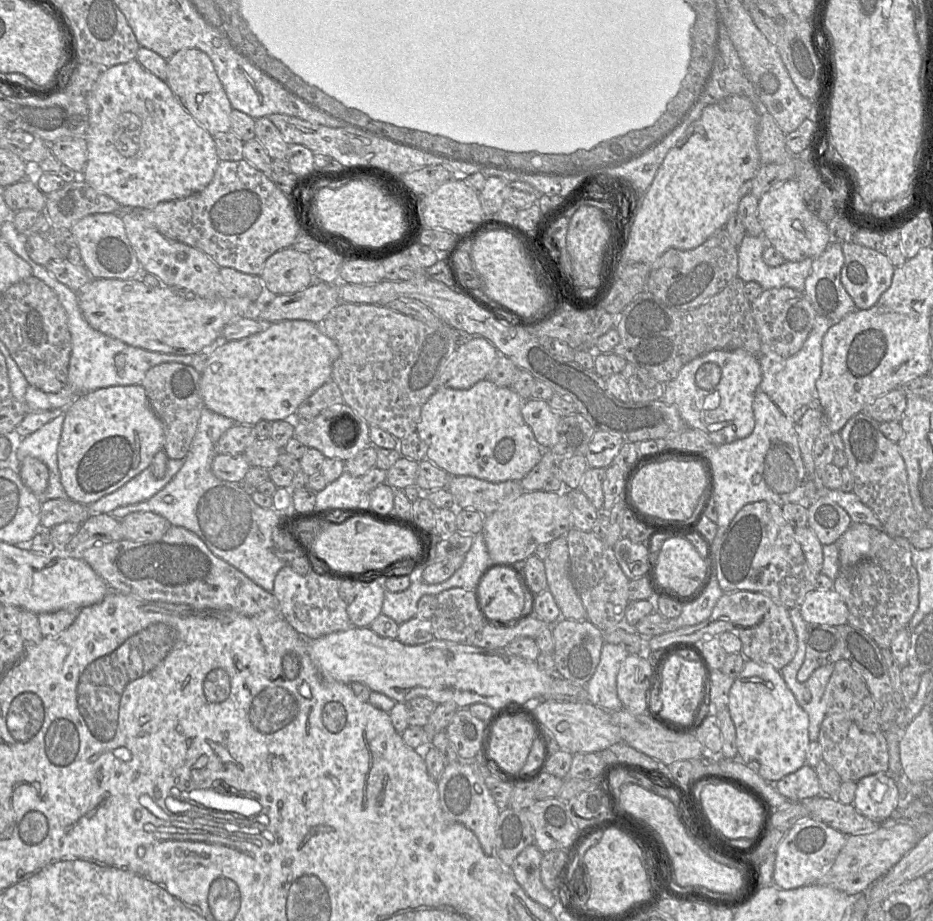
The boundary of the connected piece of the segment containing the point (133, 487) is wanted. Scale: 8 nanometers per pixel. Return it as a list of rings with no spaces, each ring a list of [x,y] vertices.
[[[169,458],[165,475],[159,479],[155,478],[150,469],[146,468],[116,491],[86,506],[90,514],[101,514],[111,513],[118,507],[147,500],[172,480],[183,463],[184,459]]]

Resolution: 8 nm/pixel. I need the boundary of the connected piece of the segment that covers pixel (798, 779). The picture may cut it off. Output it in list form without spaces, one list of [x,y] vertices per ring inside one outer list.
[[[807,763],[774,785],[776,790],[789,801],[801,801],[822,794],[815,768]]]

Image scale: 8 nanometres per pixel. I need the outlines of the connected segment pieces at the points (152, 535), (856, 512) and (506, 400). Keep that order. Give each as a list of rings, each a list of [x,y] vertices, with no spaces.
[[[132,512],[121,519],[124,539],[148,540],[162,537],[171,527],[163,516],[152,512]]]
[[[821,484],[821,495],[840,505],[849,514],[852,523],[864,523],[883,530],[881,522],[872,509],[865,505],[853,491],[829,489]]]
[[[488,378],[475,383],[467,389],[453,389],[449,387],[440,387],[422,406],[421,416],[417,425],[416,432],[426,447],[426,458],[437,467],[445,470],[451,476],[472,476],[489,482],[520,481],[541,459],[545,450],[535,439],[532,429],[524,421],[521,414],[523,400],[510,387],[497,386]]]

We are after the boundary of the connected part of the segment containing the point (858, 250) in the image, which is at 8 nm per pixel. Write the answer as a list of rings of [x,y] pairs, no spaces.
[[[852,241],[844,242],[842,250],[841,282],[857,309],[869,309],[890,287],[895,267],[884,252]]]

